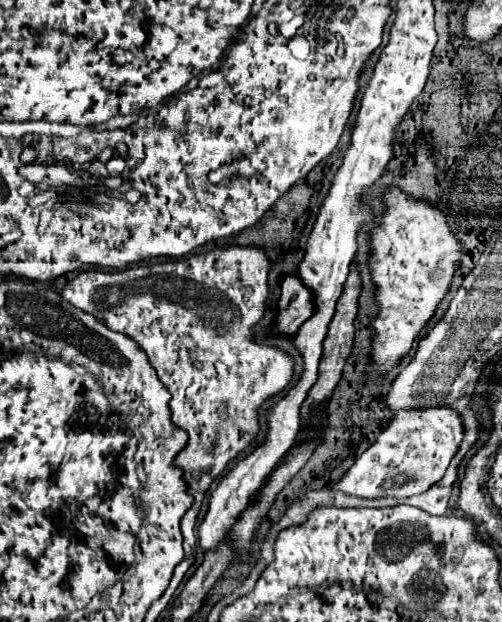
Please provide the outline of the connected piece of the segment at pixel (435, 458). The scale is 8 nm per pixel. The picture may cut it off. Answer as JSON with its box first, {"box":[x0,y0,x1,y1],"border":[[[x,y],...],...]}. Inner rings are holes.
{"box":[333,408,463,498],"border":[[[427,408],[397,412],[379,438],[355,460],[341,476],[333,490],[361,498],[407,498],[423,494],[431,484],[441,480],[449,460],[463,438],[461,418],[451,408]]]}

